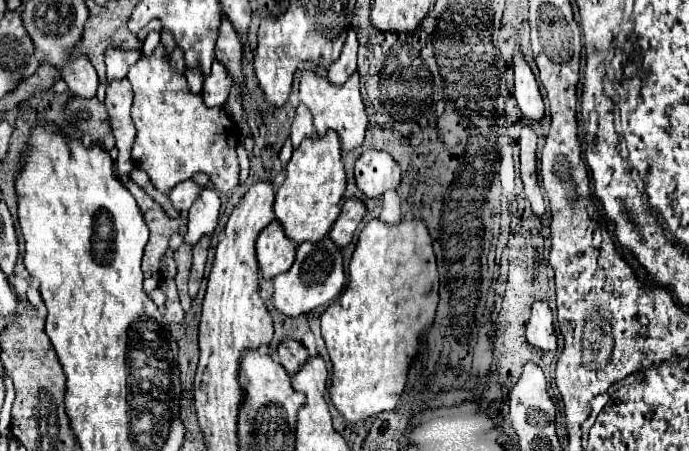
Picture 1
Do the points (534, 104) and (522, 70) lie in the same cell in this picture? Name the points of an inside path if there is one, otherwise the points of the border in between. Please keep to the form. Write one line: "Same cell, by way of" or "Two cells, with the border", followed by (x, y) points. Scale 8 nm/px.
Same cell, by way of (531, 87)

